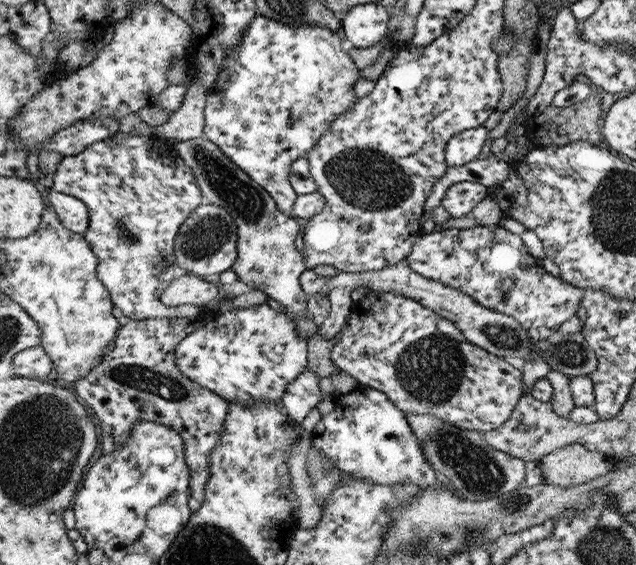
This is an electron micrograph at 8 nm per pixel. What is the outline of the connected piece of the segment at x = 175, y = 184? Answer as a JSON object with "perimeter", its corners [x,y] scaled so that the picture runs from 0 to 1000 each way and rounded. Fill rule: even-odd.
{"perimeter":[[[186,234],[182,239],[173,241],[164,250],[157,250],[143,257],[135,267],[131,267],[126,274],[102,276],[93,288],[91,299],[86,304],[85,313],[86,326],[85,335],[93,340],[104,340],[107,345],[123,347],[123,352],[131,352],[143,373],[143,400],[140,407],[134,412],[135,423],[140,427],[142,434],[153,446],[159,465],[154,474],[154,483],[159,496],[171,510],[173,519],[178,522],[179,536],[186,547],[187,556],[193,561],[197,568],[200,566],[228,566],[233,563],[275,563],[275,561],[300,561],[311,563],[318,559],[322,552],[322,545],[313,542],[292,542],[286,545],[269,545],[264,543],[256,535],[256,522],[259,515],[270,504],[270,499],[285,483],[278,469],[278,444],[275,437],[278,435],[280,418],[285,414],[286,402],[299,388],[299,382],[313,368],[322,363],[322,343],[321,333],[314,331],[313,317],[310,315],[308,304],[303,296],[299,296],[297,288],[281,271],[278,257],[270,255],[264,248],[248,246],[247,241],[217,241],[217,237],[198,237]]]}

